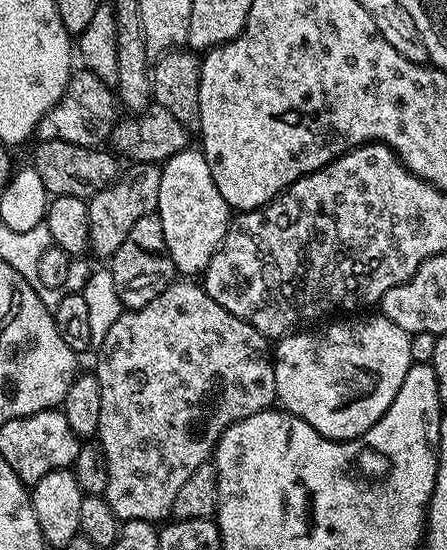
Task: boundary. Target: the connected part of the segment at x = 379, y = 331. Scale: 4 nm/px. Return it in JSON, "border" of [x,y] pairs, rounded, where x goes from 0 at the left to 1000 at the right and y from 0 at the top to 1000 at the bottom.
{"border":[[[855,571],[839,575],[812,575],[805,582],[758,582],[752,589],[740,589],[734,596],[723,596],[716,604],[678,604],[680,600],[662,600],[626,616],[624,625],[611,633],[611,660],[615,664],[615,716],[622,733],[631,736],[644,749],[653,749],[658,756],[669,756],[682,767],[691,767],[691,775],[700,775],[700,782],[709,782],[720,793],[734,793],[740,800],[792,800],[823,785],[837,771],[848,769],[848,762],[861,753],[861,745],[879,731],[879,724],[893,715],[897,695],[906,687],[906,680],[919,671],[924,660],[919,651],[919,611],[906,600],[897,600],[897,593],[888,593],[888,585],[870,585],[870,578],[861,578]]]}

